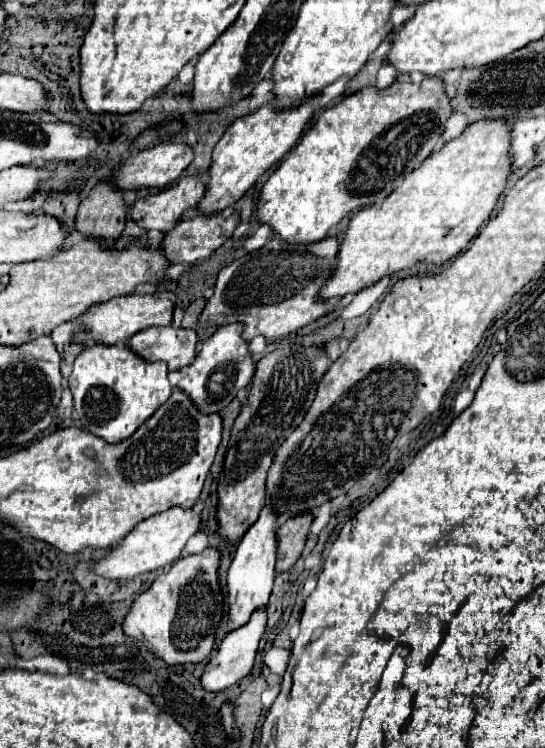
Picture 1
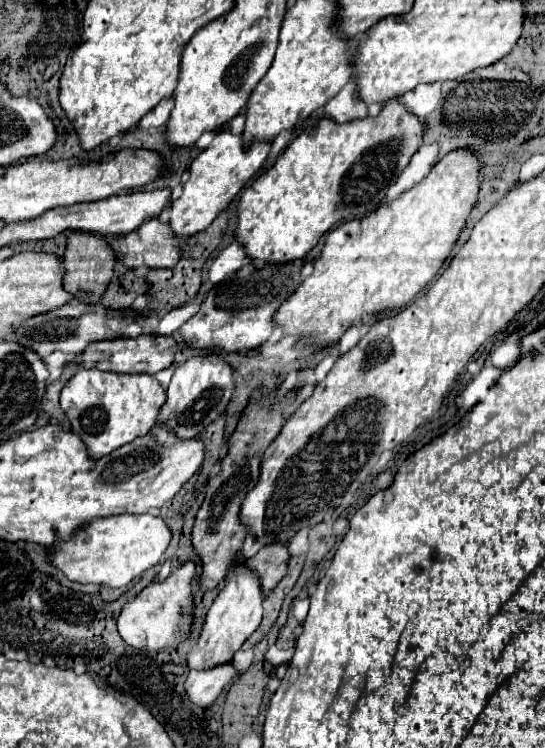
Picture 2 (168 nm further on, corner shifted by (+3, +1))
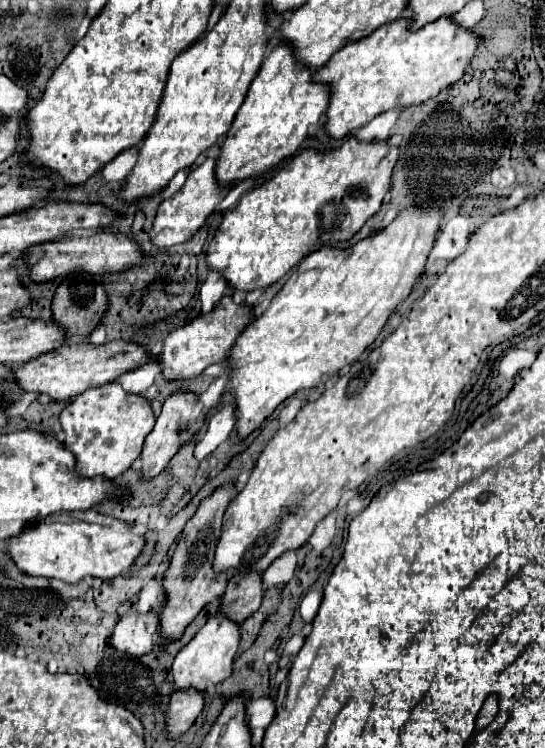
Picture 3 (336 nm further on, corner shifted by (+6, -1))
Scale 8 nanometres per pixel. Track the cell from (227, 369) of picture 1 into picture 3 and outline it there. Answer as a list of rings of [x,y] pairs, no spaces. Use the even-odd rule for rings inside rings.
[[[187,389],[177,391],[177,393],[173,393],[173,395],[169,395],[169,397],[165,399],[163,411],[161,411],[161,415],[157,417],[155,427],[153,427],[153,431],[147,435],[145,445],[143,445],[141,457],[143,457],[143,475],[145,475],[145,479],[151,479],[151,477],[159,475],[159,473],[169,465],[169,461],[173,459],[173,455],[175,455],[185,443],[189,443],[189,441],[195,437],[195,433],[203,427],[203,421],[205,421],[205,417],[203,417],[203,405],[201,405],[197,399],[199,399],[197,393],[191,393],[191,391],[187,391]]]

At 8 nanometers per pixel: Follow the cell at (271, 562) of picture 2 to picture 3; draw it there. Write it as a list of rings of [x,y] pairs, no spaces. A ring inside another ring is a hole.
[[[239,571],[229,579],[227,591],[221,599],[221,611],[229,615],[233,621],[243,623],[249,615],[253,615],[263,601],[265,589],[261,573],[257,571]]]

